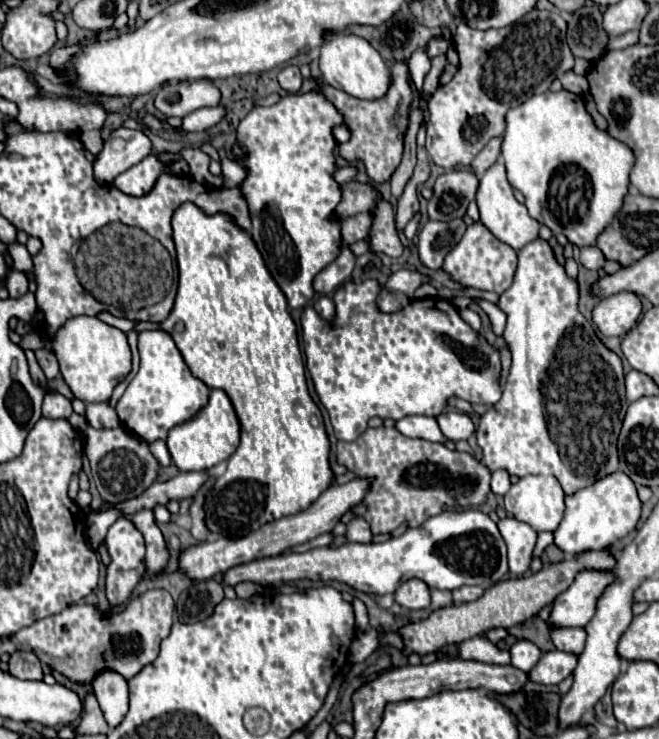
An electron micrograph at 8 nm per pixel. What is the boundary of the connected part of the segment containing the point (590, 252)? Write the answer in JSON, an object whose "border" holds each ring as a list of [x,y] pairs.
{"border":[[[592,245],[592,247],[582,247],[582,249],[580,249],[580,263],[582,263],[586,269],[598,271],[598,269],[606,263],[606,259],[604,259],[602,251]]]}

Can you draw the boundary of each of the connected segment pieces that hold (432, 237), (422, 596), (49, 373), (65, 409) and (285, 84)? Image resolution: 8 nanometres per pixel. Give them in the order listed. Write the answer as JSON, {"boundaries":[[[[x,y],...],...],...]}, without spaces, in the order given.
{"boundaries":[[[[454,219],[450,223],[444,221],[428,221],[418,233],[418,255],[424,267],[440,269],[446,253],[460,241],[466,231],[466,223],[462,219]]],[[[410,579],[406,583],[402,583],[396,593],[394,599],[400,607],[410,609],[410,611],[418,611],[418,609],[428,609],[430,607],[430,591],[428,585],[420,579]]],[[[38,349],[38,351],[36,351],[36,359],[38,359],[42,371],[46,373],[46,379],[48,379],[48,381],[52,381],[52,379],[60,373],[56,355],[54,355],[52,351],[48,351],[48,349]]],[[[46,391],[44,393],[42,415],[48,417],[48,419],[68,419],[72,415],[70,399],[60,395],[58,391]]],[[[286,65],[280,73],[278,73],[278,83],[282,89],[286,89],[288,93],[298,93],[302,87],[302,75],[300,69],[296,65]]]]}

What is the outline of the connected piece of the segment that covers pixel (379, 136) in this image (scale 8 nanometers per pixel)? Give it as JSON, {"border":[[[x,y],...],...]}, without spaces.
{"border":[[[392,61],[390,63],[390,87],[388,95],[380,99],[356,99],[340,89],[322,85],[320,93],[344,115],[344,127],[350,131],[350,141],[338,143],[338,153],[352,165],[362,165],[364,173],[370,177],[370,183],[380,187],[392,177],[392,171],[400,165],[402,151],[404,151],[404,131],[408,129],[410,109],[412,109],[412,87],[410,87],[410,71],[408,63]]]}

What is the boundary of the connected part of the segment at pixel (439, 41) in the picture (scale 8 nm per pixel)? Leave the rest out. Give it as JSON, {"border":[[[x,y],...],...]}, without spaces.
{"border":[[[434,35],[434,37],[426,43],[426,55],[428,55],[430,59],[434,59],[436,55],[446,53],[450,47],[452,47],[452,39],[450,39],[450,37],[444,37],[444,35]]]}

